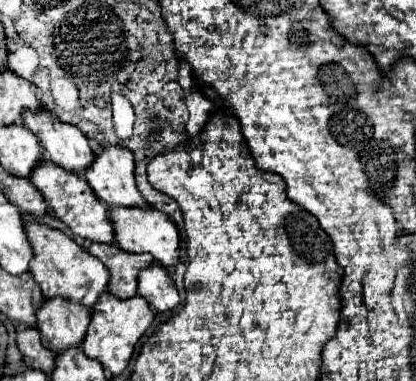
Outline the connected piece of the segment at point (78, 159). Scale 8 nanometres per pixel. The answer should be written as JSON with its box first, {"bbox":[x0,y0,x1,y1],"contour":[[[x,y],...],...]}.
{"bbox":[23,108,93,172],"contour":[[[45,108],[39,112],[23,112],[25,126],[39,138],[47,160],[69,172],[83,172],[93,162],[93,150],[85,134],[71,124],[53,118]]]}

